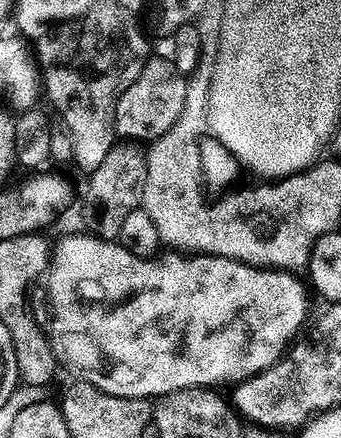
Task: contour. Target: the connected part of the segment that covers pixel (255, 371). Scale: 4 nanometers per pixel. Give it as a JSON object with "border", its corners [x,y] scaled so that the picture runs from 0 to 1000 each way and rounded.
{"border":[[[238,532],[240,537],[194,537],[167,557],[164,553],[152,564],[152,580],[141,603],[141,616],[129,630],[129,644],[135,644],[135,664],[147,671],[147,747],[141,737],[141,763],[147,769],[147,785],[158,799],[158,813],[167,815],[179,845],[208,847],[217,861],[226,861],[238,872],[267,874],[282,879],[305,897],[328,897],[340,906],[375,906],[378,911],[437,911],[443,916],[460,913],[469,902],[490,902],[507,893],[525,893],[528,888],[563,888],[566,884],[613,884],[619,888],[651,888],[660,874],[672,879],[695,879],[710,874],[721,865],[736,865],[739,858],[757,856],[768,847],[780,847],[801,829],[815,826],[827,817],[833,804],[865,781],[874,753],[886,747],[886,733],[891,728],[891,678],[880,669],[868,648],[853,646],[853,635],[845,635],[836,626],[812,623],[804,619],[783,619],[760,610],[733,610],[721,600],[695,600],[686,591],[657,591],[639,584],[584,584],[569,582],[560,587],[537,587],[522,578],[487,578],[499,582],[466,580],[460,587],[416,591],[411,584],[393,584],[375,573],[375,568],[355,562],[346,550],[326,550],[320,546],[293,546],[284,537],[267,537],[261,532]]]}

